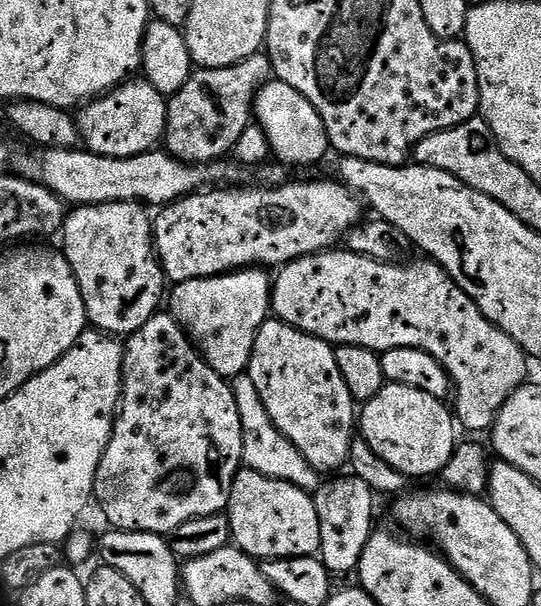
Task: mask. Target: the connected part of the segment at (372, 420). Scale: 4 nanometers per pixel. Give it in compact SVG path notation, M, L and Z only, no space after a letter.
M385 382L378 397L374 397L369 403L359 408L358 431L370 445L370 449L374 449L374 453L378 453L382 461L386 461L386 465L394 465L398 473L407 475L412 481L424 479L427 475L439 476L450 461L458 442L458 436L456 436L458 423L445 400L430 397L430 393L422 393L422 389L410 389L410 385L390 382Z

